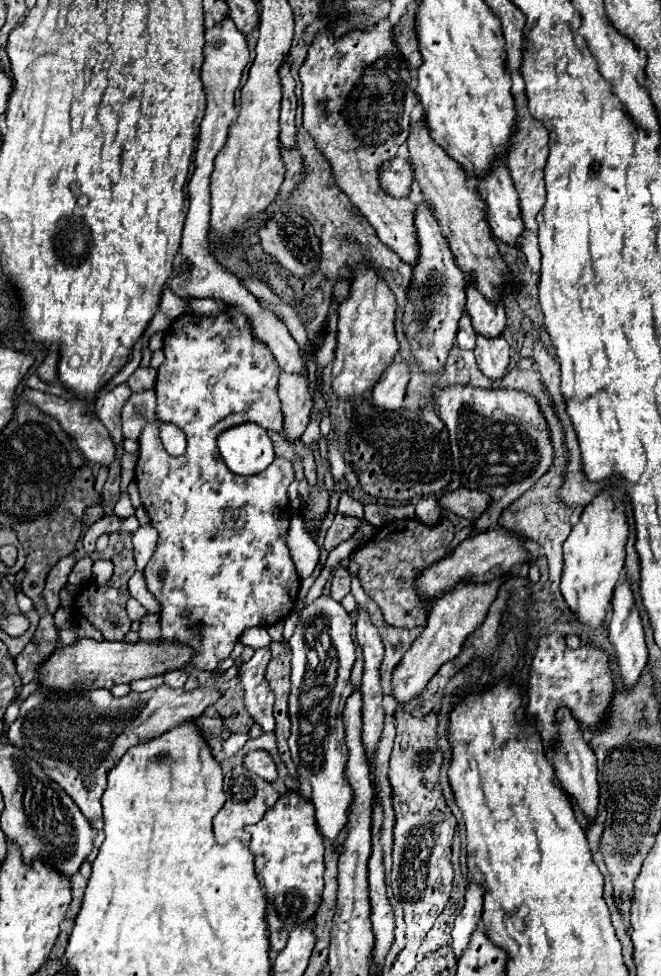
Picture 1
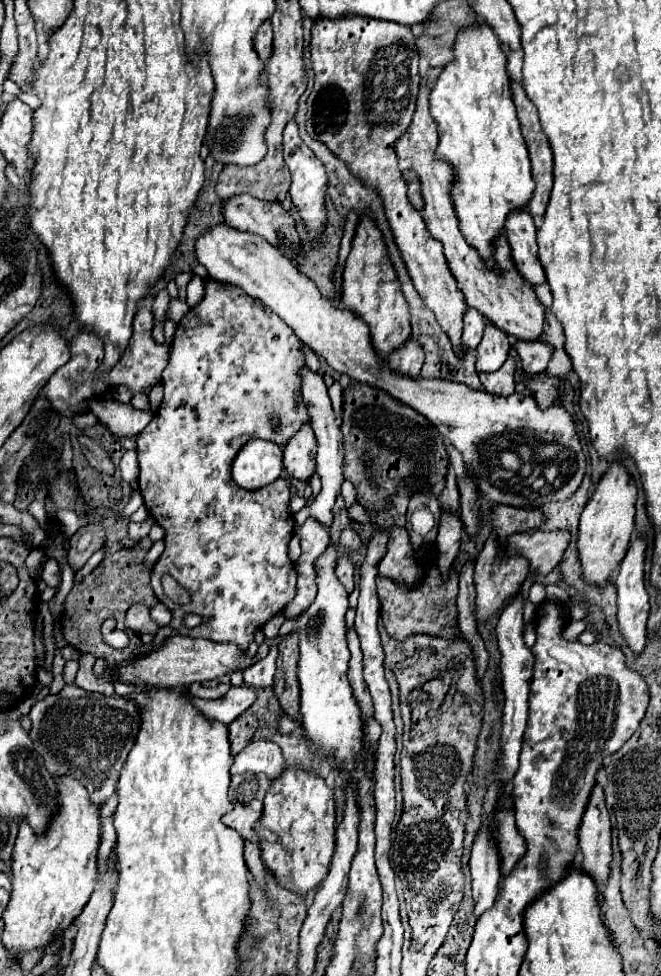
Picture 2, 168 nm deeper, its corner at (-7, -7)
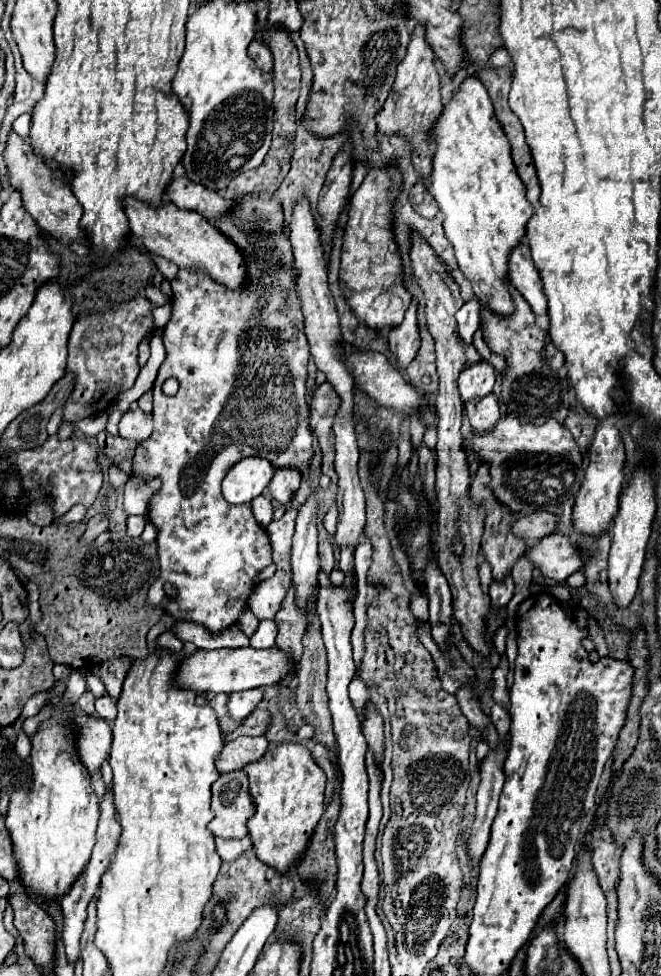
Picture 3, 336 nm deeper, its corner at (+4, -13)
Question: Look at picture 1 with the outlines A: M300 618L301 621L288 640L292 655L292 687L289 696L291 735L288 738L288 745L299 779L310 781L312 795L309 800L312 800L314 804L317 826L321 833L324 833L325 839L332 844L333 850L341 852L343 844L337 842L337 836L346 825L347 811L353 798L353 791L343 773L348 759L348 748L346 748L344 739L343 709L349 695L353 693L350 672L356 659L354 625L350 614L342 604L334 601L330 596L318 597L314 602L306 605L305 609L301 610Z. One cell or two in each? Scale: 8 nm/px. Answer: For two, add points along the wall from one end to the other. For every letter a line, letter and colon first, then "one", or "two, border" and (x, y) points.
A: one

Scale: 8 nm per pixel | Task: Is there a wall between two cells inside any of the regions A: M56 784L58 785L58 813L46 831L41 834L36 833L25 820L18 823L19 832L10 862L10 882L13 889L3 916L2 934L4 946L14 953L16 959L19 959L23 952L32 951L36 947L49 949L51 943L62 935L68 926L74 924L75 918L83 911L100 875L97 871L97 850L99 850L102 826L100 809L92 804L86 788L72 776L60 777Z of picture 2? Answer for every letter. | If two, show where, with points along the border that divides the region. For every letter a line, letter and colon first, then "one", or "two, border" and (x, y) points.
A: one

